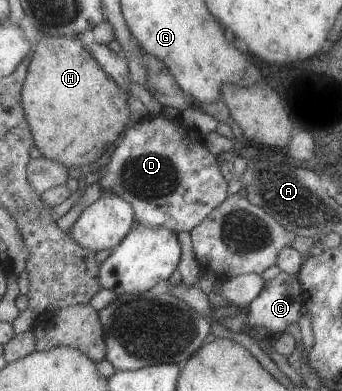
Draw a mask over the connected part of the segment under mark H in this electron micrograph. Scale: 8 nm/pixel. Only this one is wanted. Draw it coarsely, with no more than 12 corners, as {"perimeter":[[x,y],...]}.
{"perimeter":[[42,34],[22,105],[42,156],[87,168],[129,94],[80,36]]}

